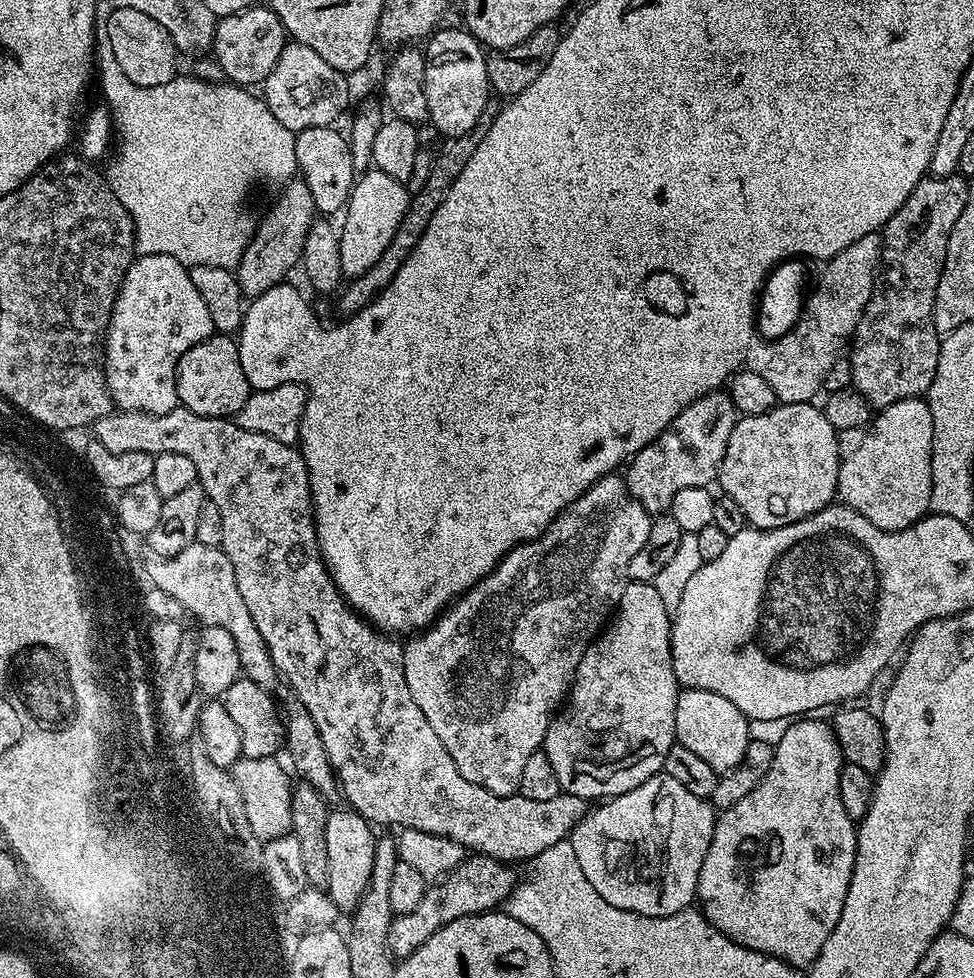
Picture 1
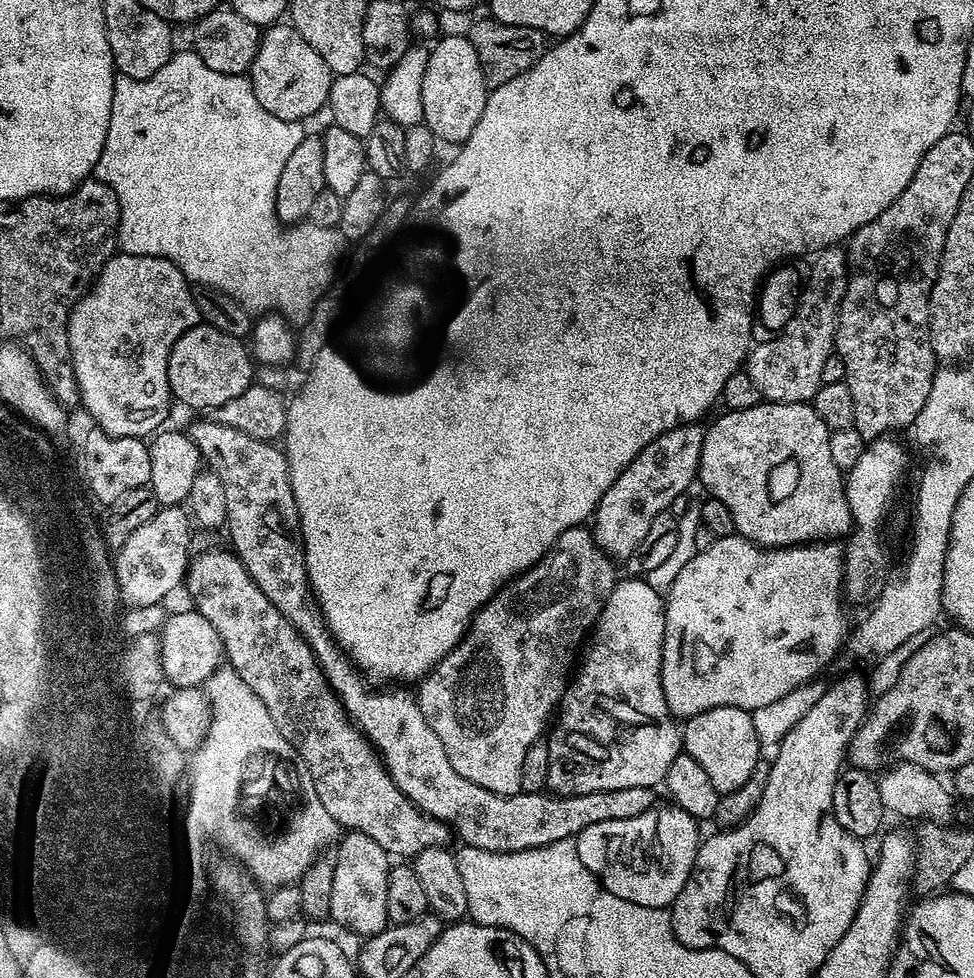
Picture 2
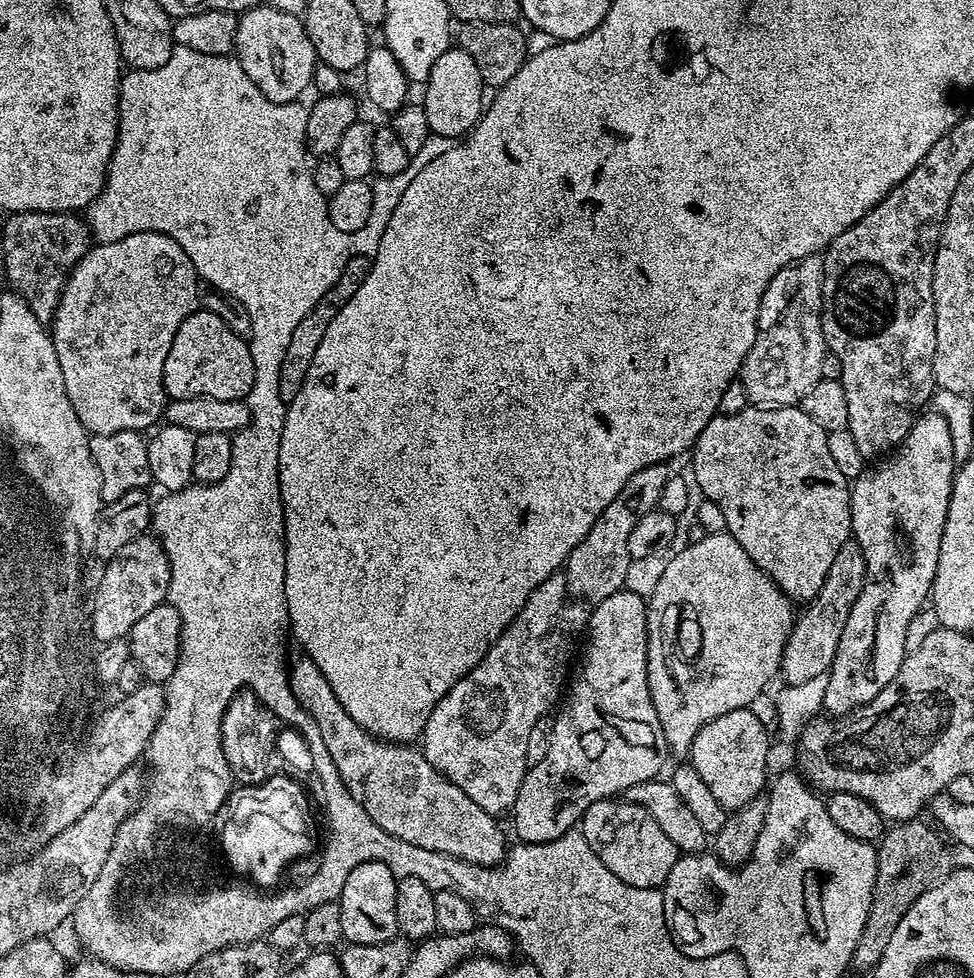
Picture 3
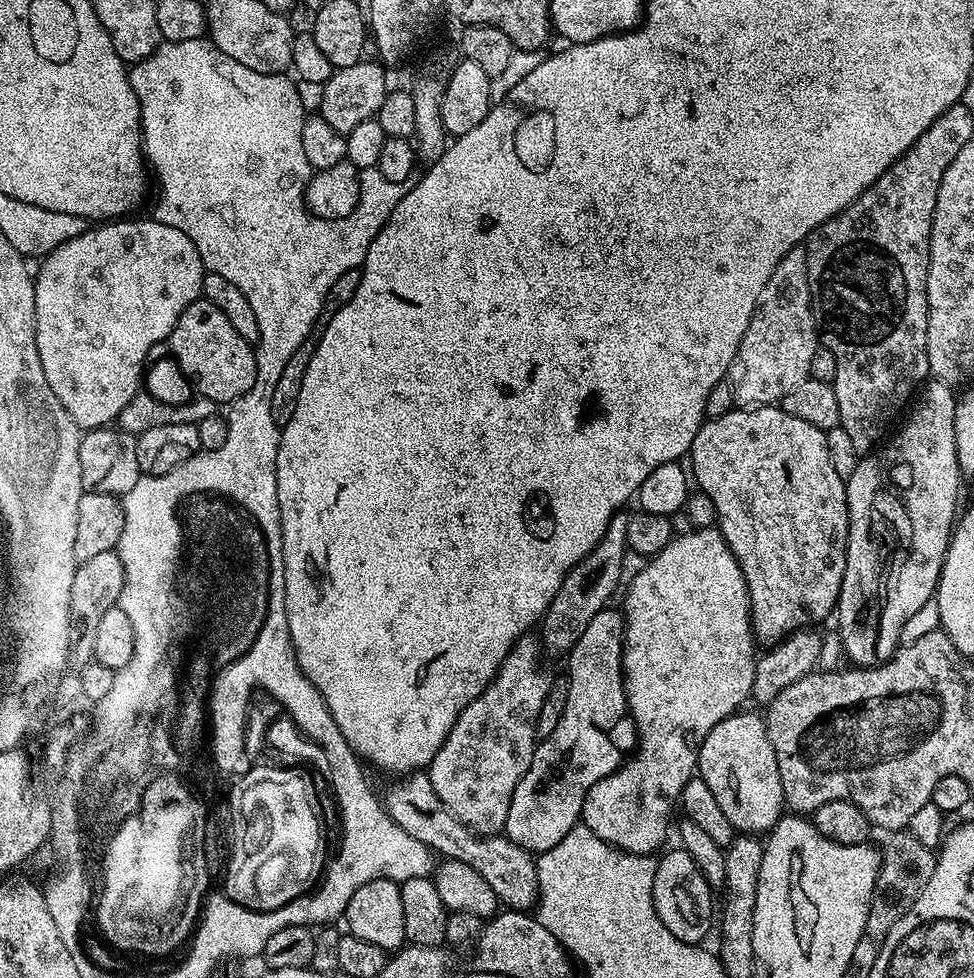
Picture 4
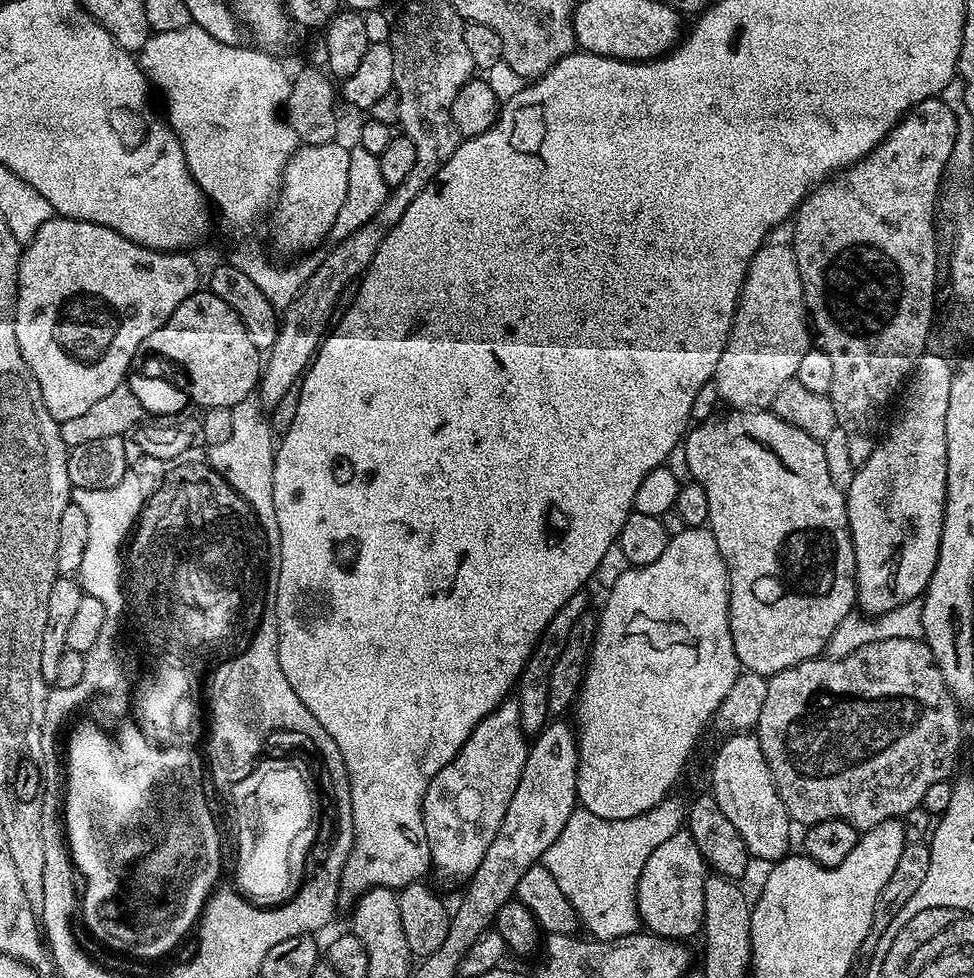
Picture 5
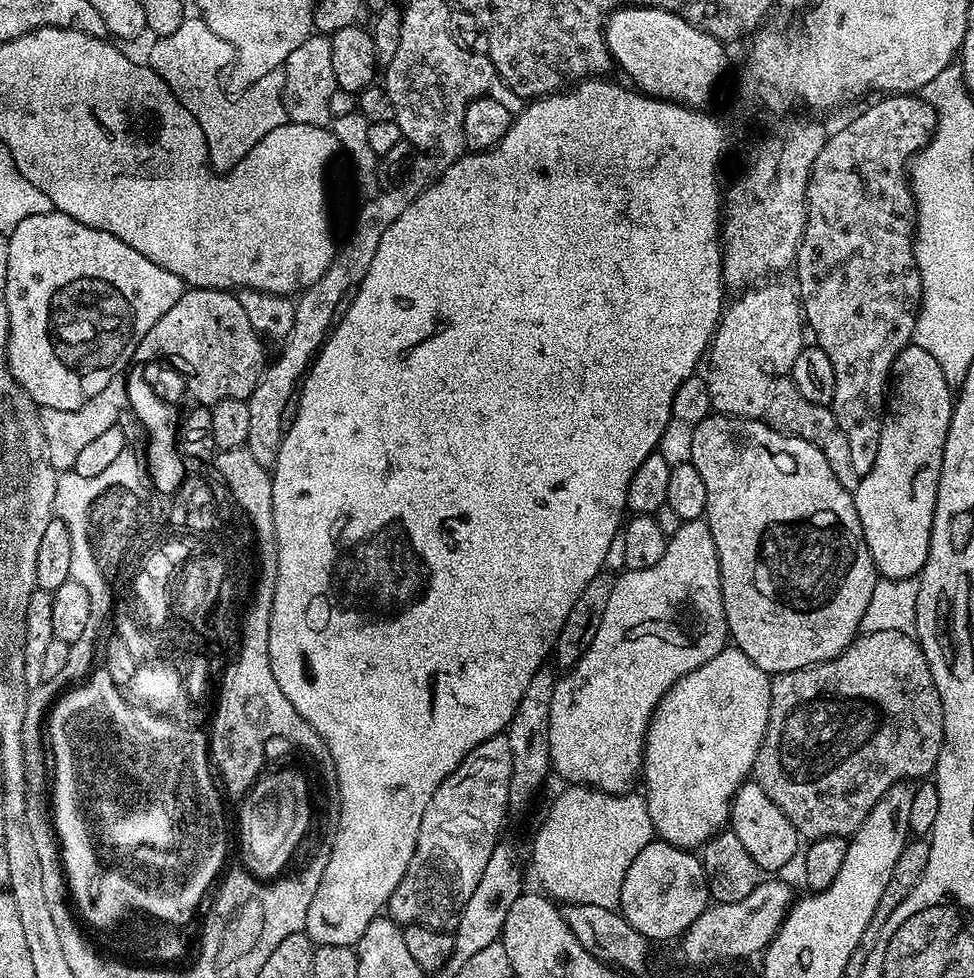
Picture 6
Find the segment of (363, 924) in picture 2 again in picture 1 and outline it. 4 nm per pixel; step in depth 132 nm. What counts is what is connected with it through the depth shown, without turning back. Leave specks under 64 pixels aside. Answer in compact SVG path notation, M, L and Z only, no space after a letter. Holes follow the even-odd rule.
M329 811L326 822L326 866L328 867L328 882L326 891L334 906L341 913L351 913L358 906L366 886L370 882L370 870L374 870L374 846L378 836L373 825L360 817L357 812Z

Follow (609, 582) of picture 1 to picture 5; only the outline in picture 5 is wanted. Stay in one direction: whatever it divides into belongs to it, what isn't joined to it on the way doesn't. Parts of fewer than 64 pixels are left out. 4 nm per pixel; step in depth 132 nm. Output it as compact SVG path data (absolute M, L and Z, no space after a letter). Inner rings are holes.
M515 699L501 702L493 712L486 714L466 738L462 750L430 782L424 795L424 825L430 842L432 868L444 880L467 882L478 870L506 809L510 798L518 790L522 766L530 744L520 729L520 706Z

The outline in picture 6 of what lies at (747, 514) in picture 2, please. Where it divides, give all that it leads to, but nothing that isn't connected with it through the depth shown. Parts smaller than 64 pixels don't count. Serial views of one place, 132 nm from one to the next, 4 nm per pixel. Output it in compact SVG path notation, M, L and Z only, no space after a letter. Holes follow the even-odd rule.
M713 414L695 425L691 432L690 463L696 467L698 474L702 474L702 483L706 486L704 516L710 526L710 534L714 538L714 546L720 559L720 589L731 643L740 648L742 654L746 654L746 658L754 662L754 666L769 674L809 668L811 664L821 664L842 654L852 645L860 632L862 614L866 614L866 606L870 606L870 594L874 594L878 573L870 558L866 538L862 534L862 522L858 522L858 510L852 501L853 493L844 488L842 482L838 482L838 478L834 478L834 470L830 470L830 462L826 462L823 447L806 442L802 438L784 436L760 418Z

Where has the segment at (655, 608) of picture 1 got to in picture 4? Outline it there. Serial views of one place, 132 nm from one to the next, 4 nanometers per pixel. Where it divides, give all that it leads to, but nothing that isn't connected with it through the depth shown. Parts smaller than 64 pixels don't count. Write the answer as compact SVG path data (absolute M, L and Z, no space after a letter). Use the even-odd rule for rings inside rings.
M615 607L602 609L594 618L590 618L586 631L578 642L566 654L568 660L568 693L566 706L562 710L562 718L558 718L558 726L554 726L554 734L543 737L536 745L536 753L532 755L526 774L518 782L514 790L514 798L510 798L510 814L506 818L503 835L513 844L527 852L539 854L558 846L570 830L581 823L580 811L584 805L590 786L594 786L611 772L615 772L622 763L620 748L612 741L608 732L616 732L623 726L625 720L624 740L635 745L638 737L636 725L626 721L629 719L628 699L624 693L624 617Z

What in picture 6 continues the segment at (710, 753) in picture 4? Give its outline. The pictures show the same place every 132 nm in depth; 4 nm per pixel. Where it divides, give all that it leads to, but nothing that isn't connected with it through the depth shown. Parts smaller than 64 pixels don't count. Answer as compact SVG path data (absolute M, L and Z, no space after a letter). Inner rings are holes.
M745 782L734 794L732 811L730 813L730 830L738 834L742 846L746 846L746 854L754 858L761 873L776 874L779 868L784 868L792 859L797 859L802 848L802 837L796 832L796 827L770 802L770 794L762 790L755 782Z

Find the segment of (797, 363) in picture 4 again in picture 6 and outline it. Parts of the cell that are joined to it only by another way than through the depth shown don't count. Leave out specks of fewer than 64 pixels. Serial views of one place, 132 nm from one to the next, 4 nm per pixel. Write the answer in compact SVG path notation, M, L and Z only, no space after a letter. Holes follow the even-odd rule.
M772 282L761 283L737 295L740 297L725 307L720 317L720 325L712 335L712 343L706 353L706 379L712 407L717 413L741 418L763 417L766 406L770 406L772 388L776 381L791 373L794 358L798 358L798 354L806 347L806 324L802 319L799 295L784 284L768 283Z

